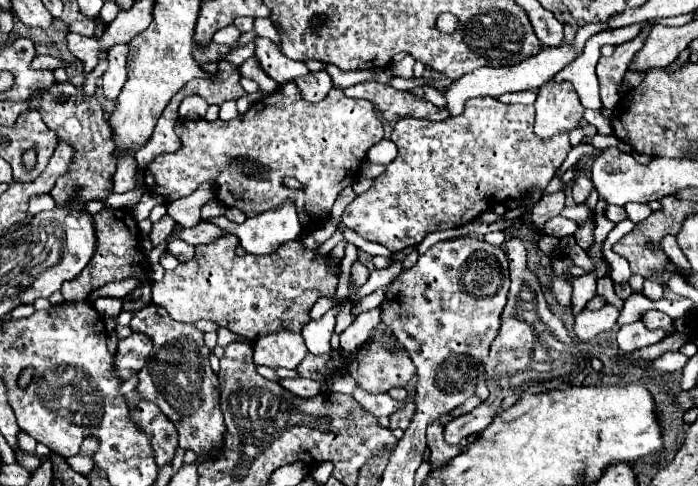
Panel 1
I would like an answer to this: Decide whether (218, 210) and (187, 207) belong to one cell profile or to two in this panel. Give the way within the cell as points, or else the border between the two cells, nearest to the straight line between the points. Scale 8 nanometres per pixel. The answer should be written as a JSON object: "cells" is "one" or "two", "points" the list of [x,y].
{"cells":"two","points":[[201,219],[201,211],[204,207],[204,204],[206,204],[206,202],[209,202],[212,198],[216,197]]}

